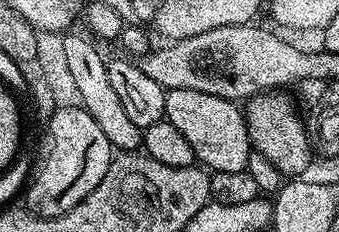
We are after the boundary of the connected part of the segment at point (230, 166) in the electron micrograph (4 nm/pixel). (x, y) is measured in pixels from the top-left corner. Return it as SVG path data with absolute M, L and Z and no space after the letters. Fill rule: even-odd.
M169 88L164 94L164 114L184 135L186 142L190 142L197 161L205 169L212 172L242 172L247 169L254 149L248 137L244 113L233 101L214 94L202 94L202 90Z

